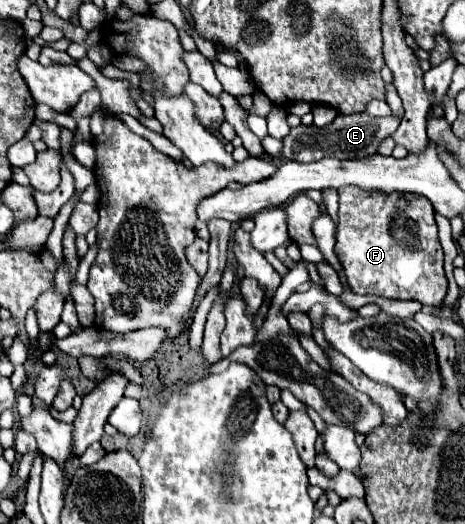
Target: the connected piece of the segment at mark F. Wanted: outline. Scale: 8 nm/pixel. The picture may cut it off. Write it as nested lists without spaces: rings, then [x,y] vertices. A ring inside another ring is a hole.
[[[343,187],[339,189],[339,225],[337,225],[337,253],[341,257],[343,269],[347,273],[347,281],[349,287],[353,289],[353,293],[357,295],[379,295],[379,297],[387,297],[387,299],[401,299],[401,301],[419,301],[421,305],[433,305],[439,307],[447,295],[447,277],[443,271],[443,249],[441,243],[437,239],[437,223],[433,217],[433,205],[429,203],[429,199],[423,199],[423,195],[383,195],[377,191],[359,191],[359,187]],[[391,227],[397,227],[397,241],[391,235]]]

